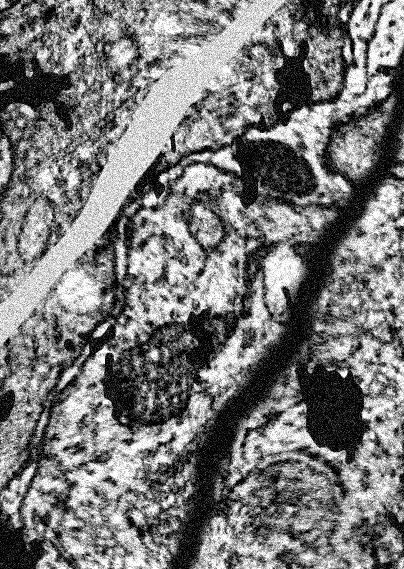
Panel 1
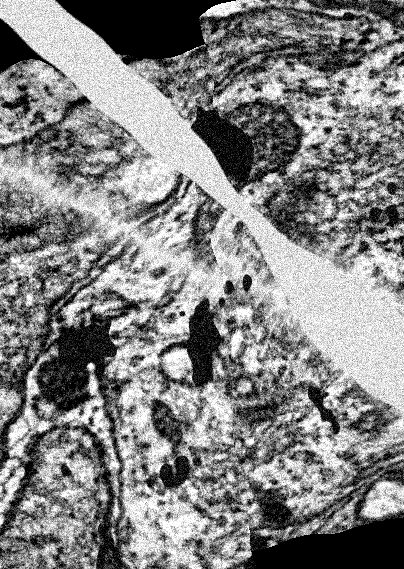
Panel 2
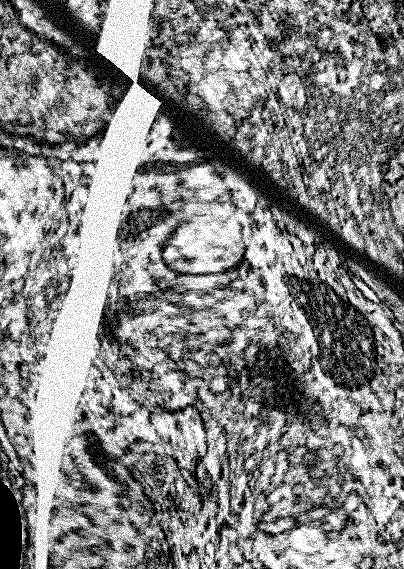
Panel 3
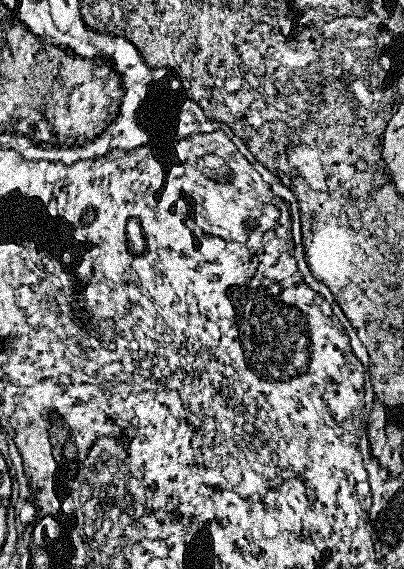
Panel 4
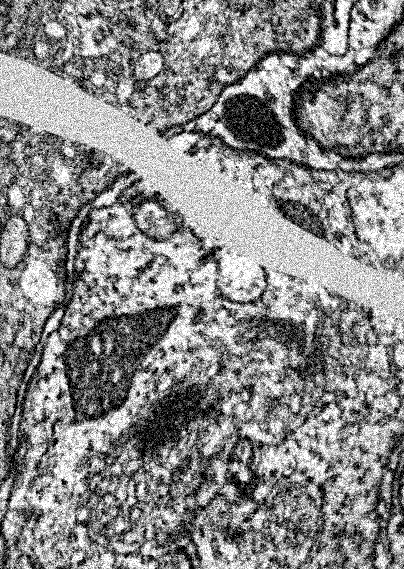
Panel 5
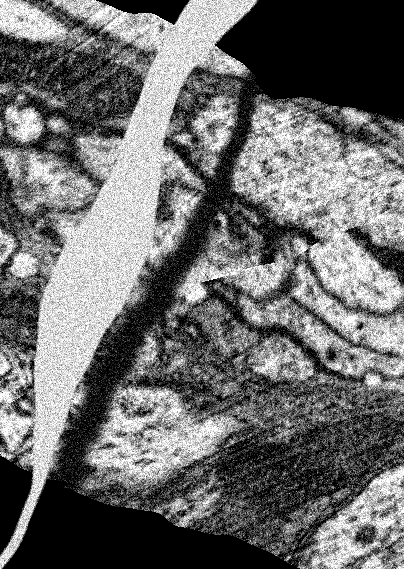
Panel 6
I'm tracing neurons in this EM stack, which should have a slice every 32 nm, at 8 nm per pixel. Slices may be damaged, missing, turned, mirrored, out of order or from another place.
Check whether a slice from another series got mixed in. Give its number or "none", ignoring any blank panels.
6

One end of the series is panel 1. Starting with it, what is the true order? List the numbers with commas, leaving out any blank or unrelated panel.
1, 5, 3, 2, 4

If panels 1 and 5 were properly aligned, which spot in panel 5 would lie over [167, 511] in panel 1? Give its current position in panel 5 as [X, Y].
[105, 501]

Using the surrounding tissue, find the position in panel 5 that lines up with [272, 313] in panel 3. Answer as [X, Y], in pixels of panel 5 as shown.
[188, 346]

